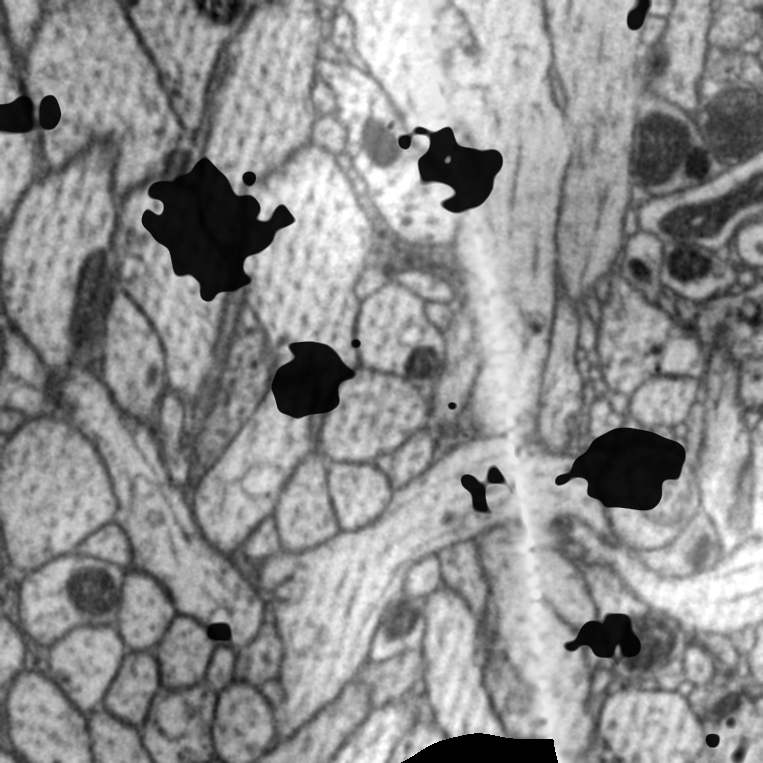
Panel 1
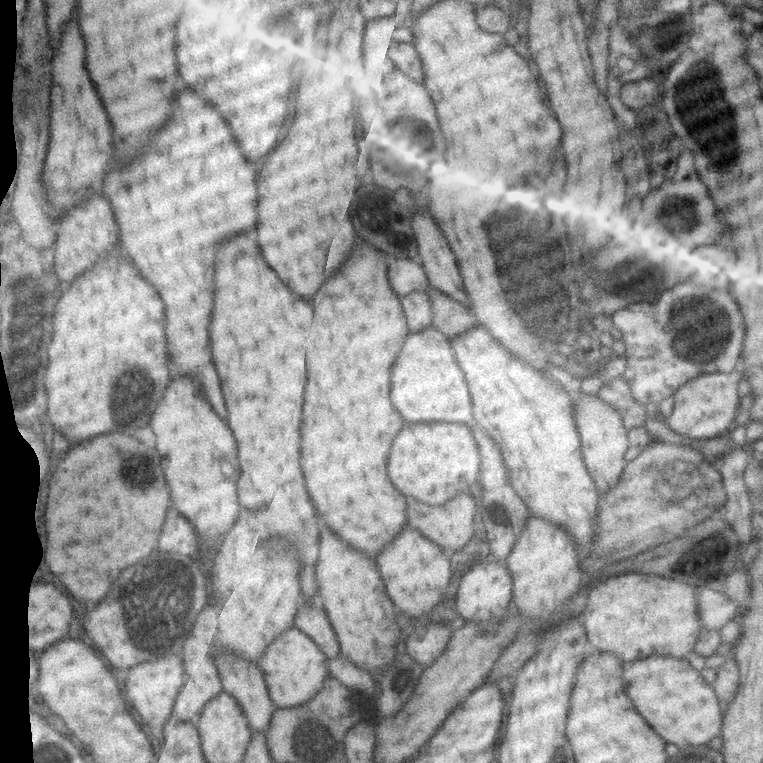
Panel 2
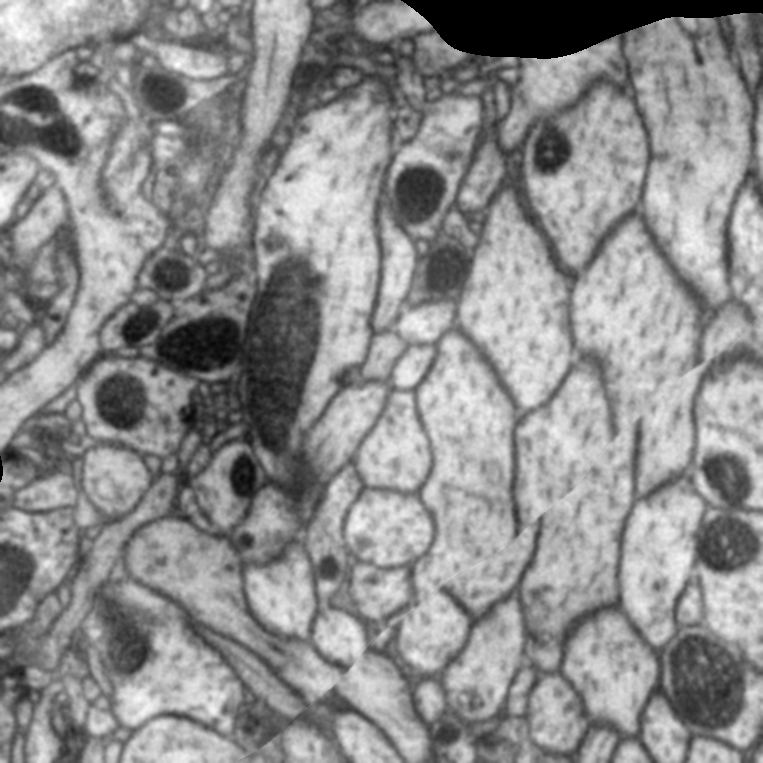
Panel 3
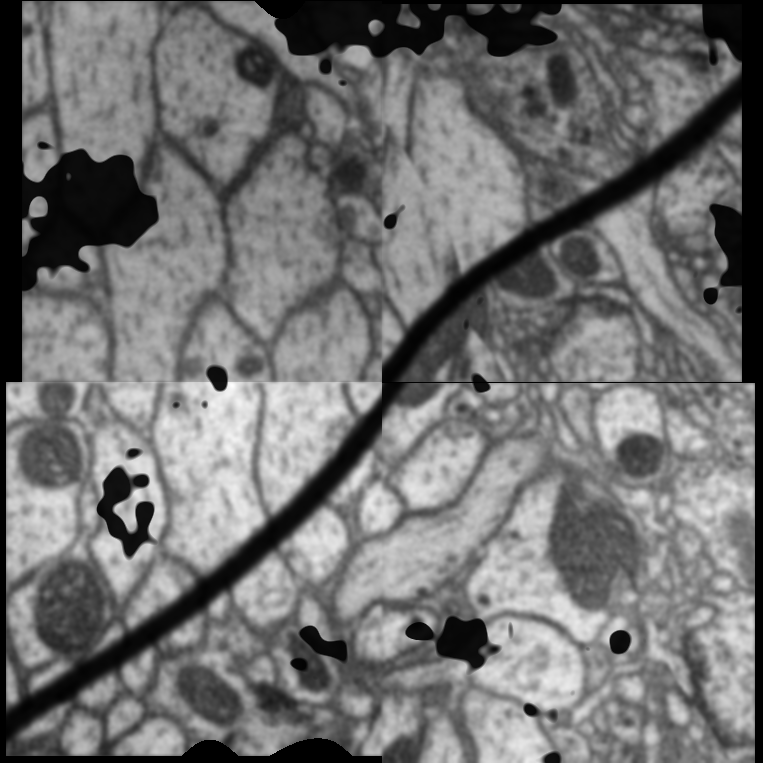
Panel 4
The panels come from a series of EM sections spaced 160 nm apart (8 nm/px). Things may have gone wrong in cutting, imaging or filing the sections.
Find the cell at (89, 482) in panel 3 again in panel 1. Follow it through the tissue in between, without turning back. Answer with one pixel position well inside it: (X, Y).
(667, 401)

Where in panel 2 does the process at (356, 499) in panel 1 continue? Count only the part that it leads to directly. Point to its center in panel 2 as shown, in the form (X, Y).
(414, 572)

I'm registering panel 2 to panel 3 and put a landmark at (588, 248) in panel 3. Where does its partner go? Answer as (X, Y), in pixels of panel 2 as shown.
(240, 157)

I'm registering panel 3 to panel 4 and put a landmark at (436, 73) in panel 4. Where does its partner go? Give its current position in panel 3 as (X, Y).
(340, 125)

